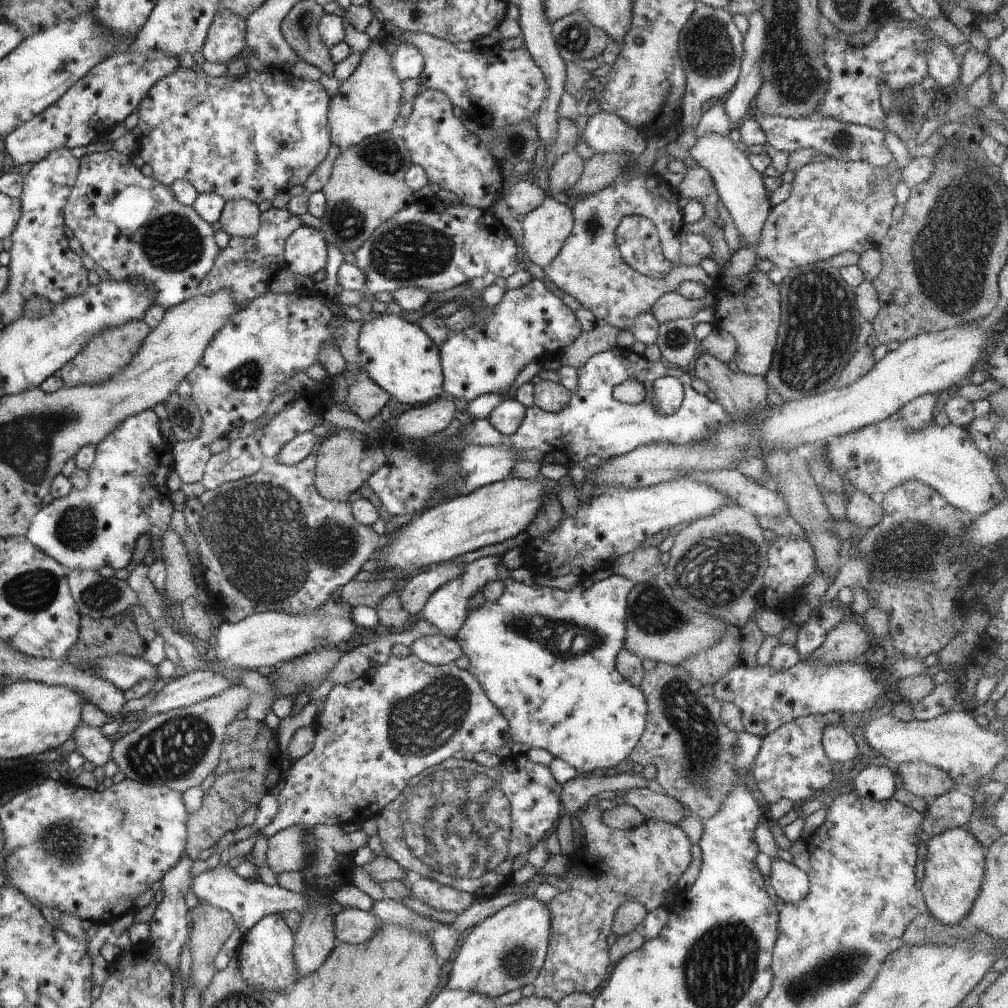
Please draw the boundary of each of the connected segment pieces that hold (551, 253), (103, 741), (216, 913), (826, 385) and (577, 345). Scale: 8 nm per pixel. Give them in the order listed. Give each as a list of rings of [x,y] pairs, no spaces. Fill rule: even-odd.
[[[549,196],[538,208],[520,217],[524,255],[532,264],[544,268],[560,252],[574,224],[571,207]]]
[[[81,721],[72,736],[76,742],[77,752],[94,766],[105,766],[111,760],[113,742],[102,733],[102,728],[94,728]]]
[[[199,902],[195,908],[190,910],[190,917],[191,926],[187,938],[192,956],[190,985],[202,991],[210,984],[216,972],[214,959],[217,952],[222,948],[227,938],[232,935],[232,931],[237,929],[237,926],[229,912],[206,903]]]
[[[828,261],[803,264],[791,268],[779,285],[781,296],[780,324],[777,332],[777,343],[773,352],[772,362],[765,378],[769,388],[776,390],[785,402],[802,400],[830,390],[842,370],[858,348],[857,338],[860,334],[859,313],[855,289],[844,282],[839,269],[832,267]]]
[[[597,322],[590,331],[583,331],[580,336],[568,344],[561,354],[561,364],[579,369],[599,352],[612,350],[616,345],[619,330],[606,323]]]

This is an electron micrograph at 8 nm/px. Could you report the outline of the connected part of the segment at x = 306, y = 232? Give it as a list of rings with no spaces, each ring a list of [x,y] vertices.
[[[302,225],[286,240],[284,256],[286,268],[296,276],[309,276],[325,270],[327,242],[323,233]]]

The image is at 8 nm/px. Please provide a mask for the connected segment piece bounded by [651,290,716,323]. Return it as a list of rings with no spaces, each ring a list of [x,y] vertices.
[[[713,290],[707,291],[700,300],[688,300],[677,292],[668,293],[654,302],[651,313],[659,323],[674,319],[689,319],[696,316],[702,308],[715,306],[715,298]]]

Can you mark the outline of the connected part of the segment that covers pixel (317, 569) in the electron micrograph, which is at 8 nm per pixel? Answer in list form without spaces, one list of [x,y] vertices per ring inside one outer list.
[[[312,453],[295,465],[266,460],[256,474],[221,484],[184,502],[187,530],[194,534],[196,553],[202,564],[207,606],[224,621],[237,623],[251,614],[266,611],[314,614],[340,586],[375,560],[383,538],[352,516],[347,501],[332,500],[318,492],[315,464],[316,455]]]

